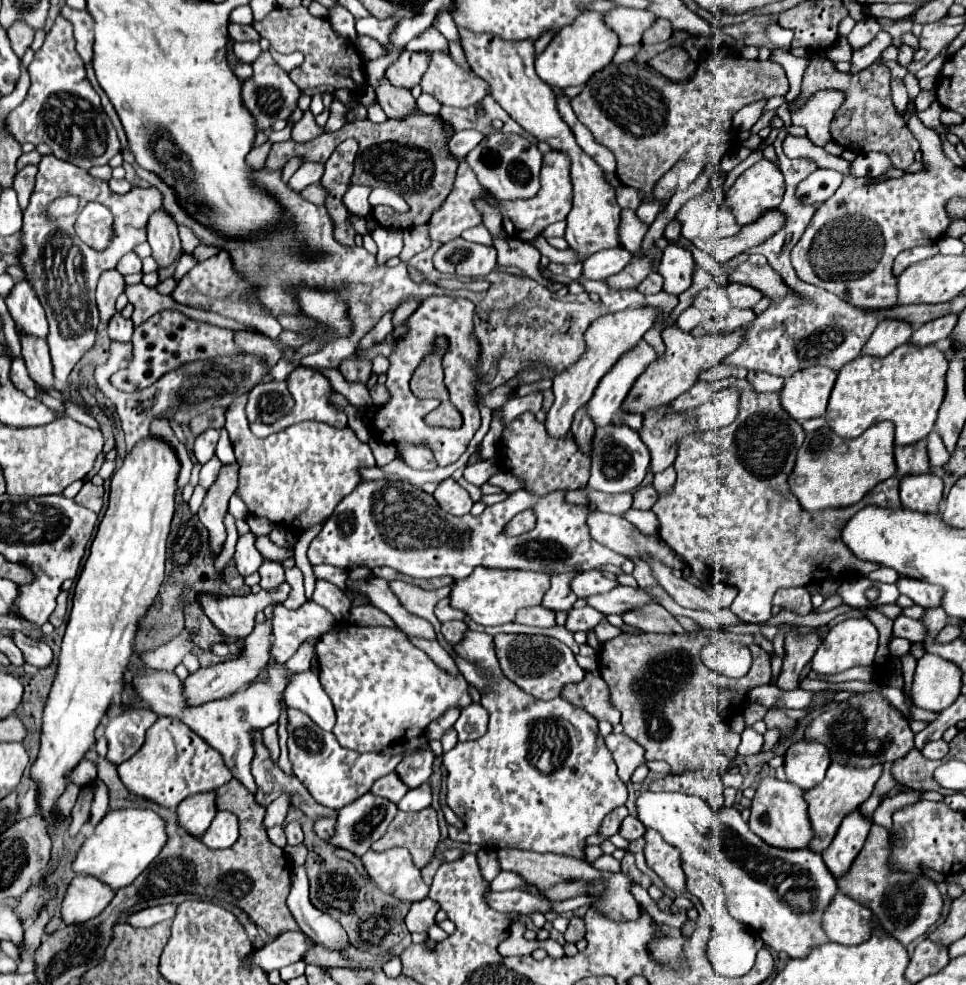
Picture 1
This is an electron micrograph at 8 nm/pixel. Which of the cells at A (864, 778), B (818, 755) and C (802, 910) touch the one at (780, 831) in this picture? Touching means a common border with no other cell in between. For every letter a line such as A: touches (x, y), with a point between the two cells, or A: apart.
A: touches (809, 820)
B: touches (796, 785)
C: touches (770, 844)

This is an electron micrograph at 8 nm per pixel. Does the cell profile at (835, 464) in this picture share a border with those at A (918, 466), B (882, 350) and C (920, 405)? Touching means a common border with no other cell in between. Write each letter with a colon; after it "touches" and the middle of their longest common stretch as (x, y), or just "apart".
A: touches (894, 461)
B: apart
C: touches (865, 431)

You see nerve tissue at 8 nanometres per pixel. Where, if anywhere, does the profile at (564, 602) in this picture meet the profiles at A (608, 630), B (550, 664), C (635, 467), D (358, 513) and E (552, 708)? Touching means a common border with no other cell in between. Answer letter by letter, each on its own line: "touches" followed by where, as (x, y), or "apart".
A: apart
B: apart
C: apart
D: touches (563, 572)
E: apart

